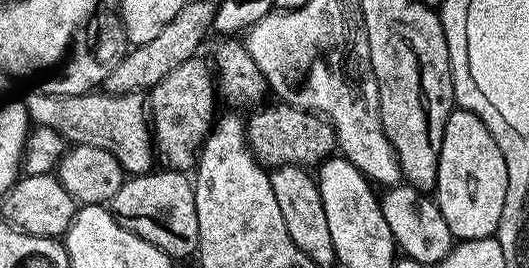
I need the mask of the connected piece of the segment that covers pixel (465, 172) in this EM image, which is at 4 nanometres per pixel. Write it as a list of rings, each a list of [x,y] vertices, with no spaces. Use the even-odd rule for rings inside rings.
[[[453,108],[442,131],[434,190],[436,206],[442,211],[442,219],[446,219],[453,238],[469,241],[493,236],[504,217],[504,204],[510,201],[506,189],[506,162],[486,124],[470,111]]]

